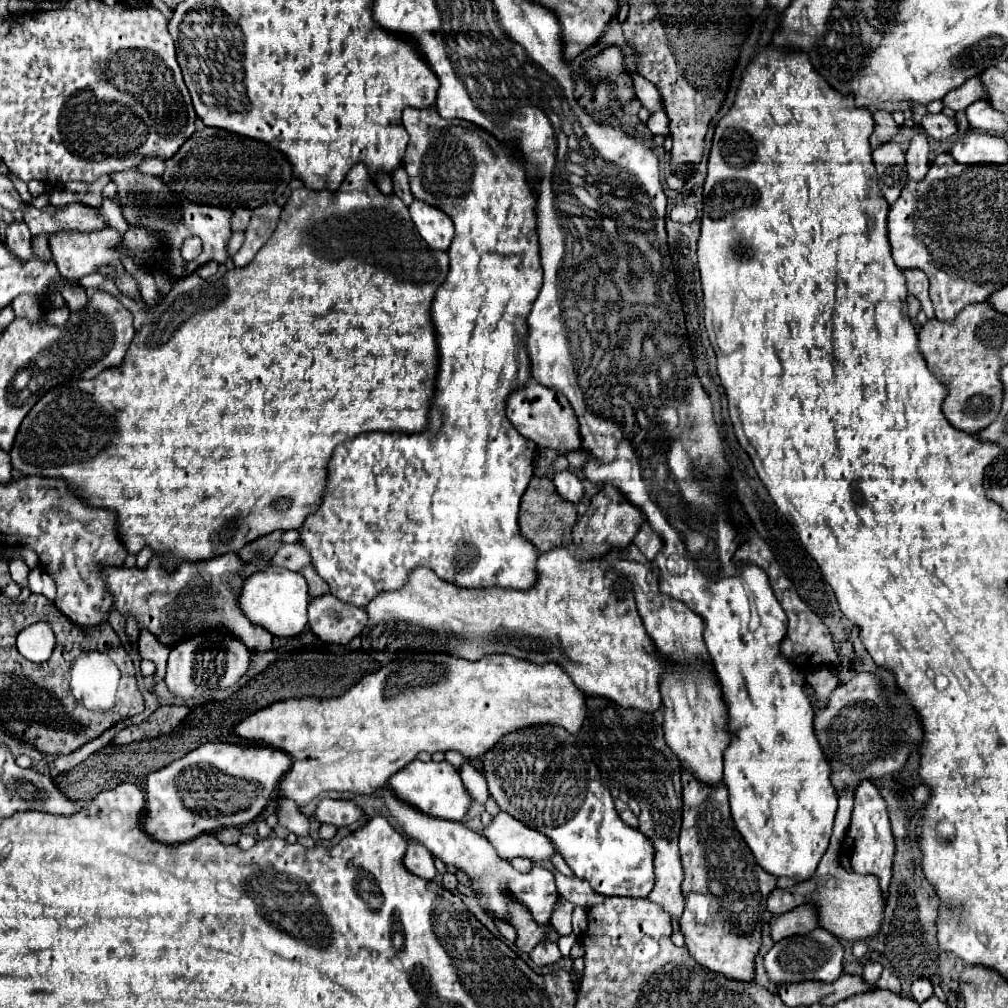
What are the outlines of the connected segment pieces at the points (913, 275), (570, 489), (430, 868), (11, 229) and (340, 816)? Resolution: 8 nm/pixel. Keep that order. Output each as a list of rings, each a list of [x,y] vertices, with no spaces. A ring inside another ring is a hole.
[[[907,269],[903,273],[905,273],[905,279],[907,279],[907,291],[921,301],[921,309],[931,319],[933,317],[933,305],[931,305],[931,299],[929,299],[929,279],[927,279],[927,275],[921,269]]]
[[[555,471],[553,473],[553,483],[557,487],[557,493],[571,503],[579,503],[579,499],[583,497],[583,483],[571,471]]]
[[[409,843],[403,857],[403,865],[407,867],[407,871],[423,879],[433,879],[437,873],[433,865],[433,855],[421,843]]]
[[[13,221],[11,225],[7,225],[5,245],[7,245],[7,249],[9,249],[19,261],[25,263],[27,259],[33,259],[33,251],[31,251],[31,233],[29,233],[29,227],[27,227],[25,223]]]
[[[323,799],[313,817],[323,825],[335,825],[335,827],[347,827],[363,817],[363,811],[353,801],[335,801],[335,799]]]

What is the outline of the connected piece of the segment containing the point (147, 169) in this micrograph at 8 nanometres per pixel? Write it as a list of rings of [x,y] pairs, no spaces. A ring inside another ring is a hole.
[[[145,159],[141,165],[139,165],[139,171],[143,173],[151,173],[151,175],[163,175],[165,171],[165,163],[161,159]]]

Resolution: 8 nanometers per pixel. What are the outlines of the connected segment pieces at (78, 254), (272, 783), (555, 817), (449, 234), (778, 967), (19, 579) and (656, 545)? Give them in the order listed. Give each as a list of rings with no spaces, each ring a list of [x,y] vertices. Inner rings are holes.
[[[101,229],[87,235],[77,231],[59,231],[59,235],[49,235],[49,249],[59,269],[59,275],[65,279],[79,279],[93,271],[105,269],[113,259],[121,259],[125,253],[115,249],[119,241],[121,241],[121,235],[115,229]]]
[[[207,743],[187,753],[183,759],[177,759],[159,771],[149,773],[147,777],[147,813],[143,817],[143,829],[149,837],[161,843],[183,843],[201,833],[211,833],[221,827],[241,827],[251,823],[269,803],[281,775],[291,767],[291,759],[273,747],[263,745],[227,745],[227,743]],[[223,807],[239,807],[239,811],[223,811]]]
[[[543,723],[543,727],[525,727],[525,731],[511,731],[511,735],[503,735],[503,739],[495,747],[491,747],[491,751],[487,751],[487,755],[483,755],[483,773],[485,773],[487,787],[489,787],[489,797],[495,799],[495,803],[499,805],[499,809],[505,811],[505,813],[509,813],[511,817],[519,819],[527,827],[543,833],[547,839],[551,839],[551,843],[563,855],[563,859],[567,861],[567,865],[571,867],[571,871],[579,879],[585,879],[591,885],[593,891],[597,891],[597,893],[601,893],[605,897],[613,897],[613,895],[615,897],[647,897],[649,895],[649,891],[654,887],[653,847],[651,847],[651,841],[639,829],[631,829],[631,827],[627,827],[619,819],[619,813],[615,811],[609,787],[605,785],[599,769],[595,767],[593,757],[591,757],[587,745],[577,735],[571,735],[569,731],[563,731],[561,727],[551,727],[549,723]]]
[[[413,201],[409,205],[411,211],[411,219],[419,231],[419,235],[425,239],[425,243],[431,249],[437,251],[447,251],[451,241],[453,241],[453,223],[451,219],[447,219],[447,215],[427,203],[421,201]]]
[[[813,929],[809,935],[795,935],[783,941],[777,941],[771,951],[763,957],[765,969],[773,983],[799,983],[799,981],[823,981],[833,983],[843,973],[843,945],[841,941],[829,933],[827,929]]]
[[[13,559],[13,561],[9,563],[9,567],[11,567],[11,577],[13,577],[13,581],[15,581],[21,589],[25,589],[25,587],[27,587],[29,567],[27,567],[21,559]]]
[[[647,521],[641,523],[641,527],[639,527],[633,543],[639,547],[639,551],[641,551],[649,561],[655,561],[655,555],[657,555],[657,553],[661,551],[661,547],[663,547],[659,535],[649,527]]]

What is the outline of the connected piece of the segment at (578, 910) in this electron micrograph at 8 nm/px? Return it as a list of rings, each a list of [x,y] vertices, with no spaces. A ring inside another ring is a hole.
[[[575,907],[575,911],[573,911],[573,933],[577,937],[581,937],[583,931],[587,931],[587,911],[583,907]]]

